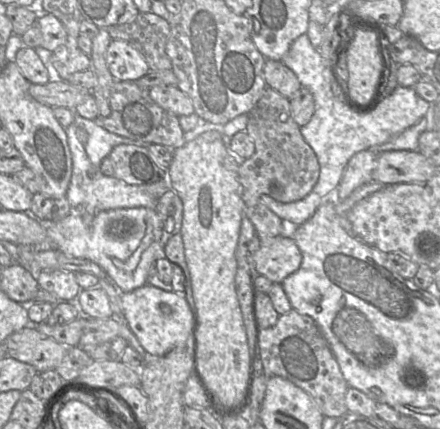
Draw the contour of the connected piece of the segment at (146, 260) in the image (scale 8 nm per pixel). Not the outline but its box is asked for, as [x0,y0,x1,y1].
[33,208,166,292]

